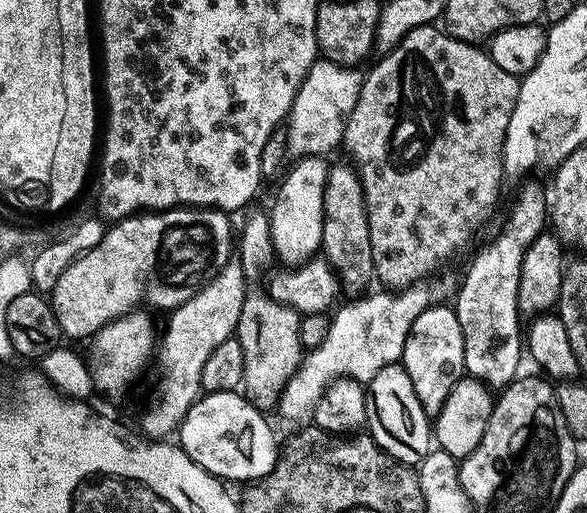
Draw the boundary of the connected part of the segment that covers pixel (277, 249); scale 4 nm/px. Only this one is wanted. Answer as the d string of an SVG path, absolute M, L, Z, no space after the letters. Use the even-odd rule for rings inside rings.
M322 156L300 158L286 174L274 207L268 210L274 257L283 267L295 268L310 261L322 248L324 224L324 184L330 171L327 159ZM283 262L283 263L282 263Z

